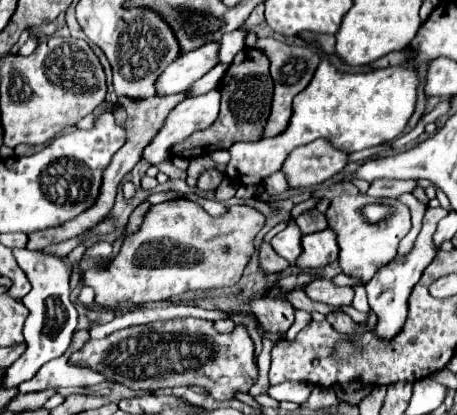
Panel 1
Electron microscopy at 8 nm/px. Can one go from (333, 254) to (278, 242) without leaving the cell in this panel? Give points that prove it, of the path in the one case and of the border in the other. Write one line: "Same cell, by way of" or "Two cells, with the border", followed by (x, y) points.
Two cells, with the border (294, 264), (299, 259), (299, 256), (302, 256), (303, 253), (301, 242), (302, 235)

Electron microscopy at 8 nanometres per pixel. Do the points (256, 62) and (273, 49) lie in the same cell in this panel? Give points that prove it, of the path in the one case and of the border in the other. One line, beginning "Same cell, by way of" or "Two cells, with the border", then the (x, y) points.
Two cells, with the border (254, 47), (258, 48), (269, 59), (270, 75), (274, 80), (272, 108), (268, 124), (265, 126), (264, 137)

